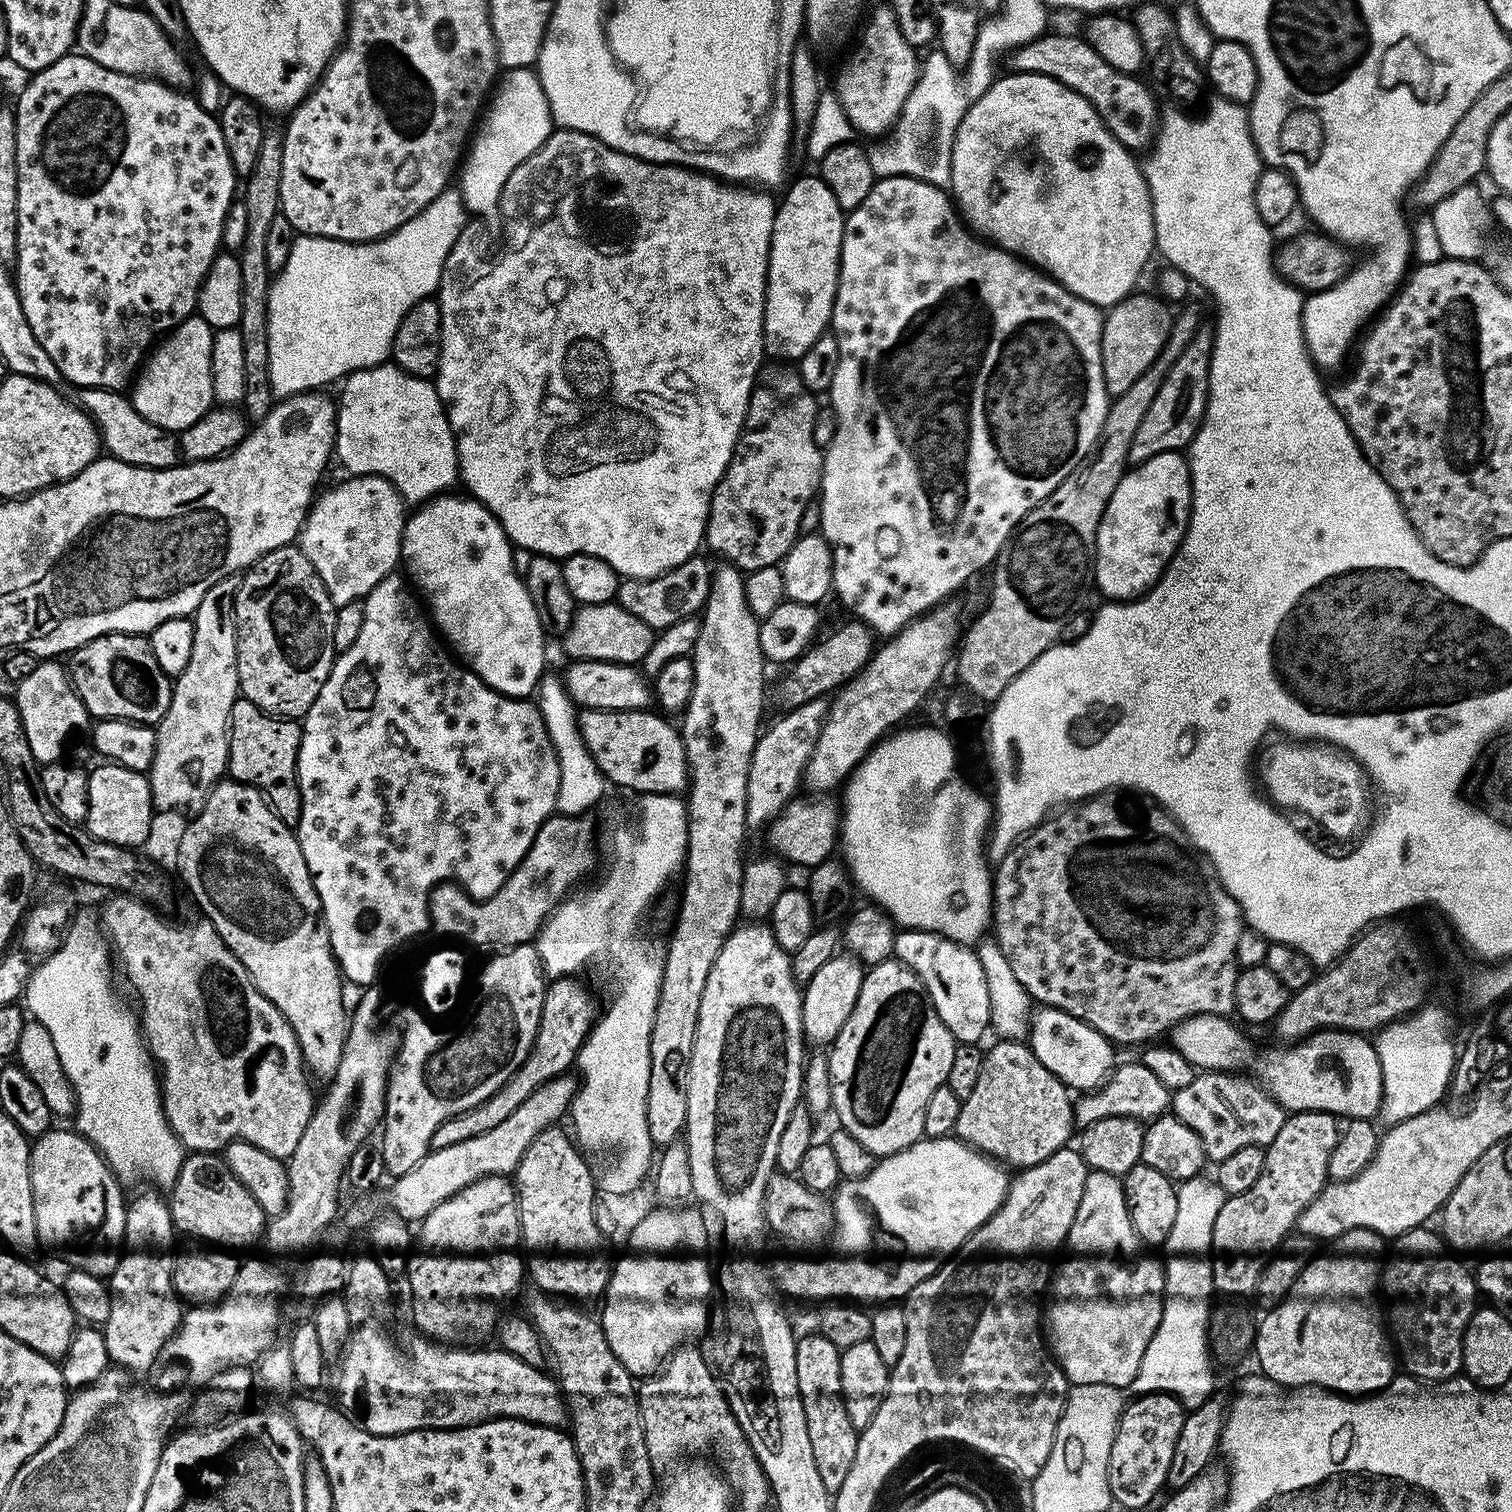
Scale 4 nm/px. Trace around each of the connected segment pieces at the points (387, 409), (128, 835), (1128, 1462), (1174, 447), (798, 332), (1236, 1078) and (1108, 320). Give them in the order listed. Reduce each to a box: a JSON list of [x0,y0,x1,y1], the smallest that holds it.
[[334,362,460,506],[86,762,153,849],[1106,1392,1186,1508],[1128,326,1213,465],[764,175,846,362],[1170,1070,1286,1162],[1100,294,1173,398]]

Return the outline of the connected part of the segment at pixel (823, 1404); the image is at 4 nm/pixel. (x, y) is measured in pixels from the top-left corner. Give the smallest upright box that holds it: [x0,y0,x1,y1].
[796,1334,860,1494]

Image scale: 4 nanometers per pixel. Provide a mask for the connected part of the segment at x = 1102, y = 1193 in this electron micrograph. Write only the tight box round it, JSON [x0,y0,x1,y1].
[1046,1171,1164,1389]

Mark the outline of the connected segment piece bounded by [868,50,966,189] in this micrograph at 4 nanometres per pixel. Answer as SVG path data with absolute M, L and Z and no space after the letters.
M933 50L928 57L923 57L920 75L902 106L896 125L883 142L871 145L868 157L877 178L909 176L942 189L951 185L952 147L966 111L966 99L956 76L959 76L958 69L947 61L943 52Z

